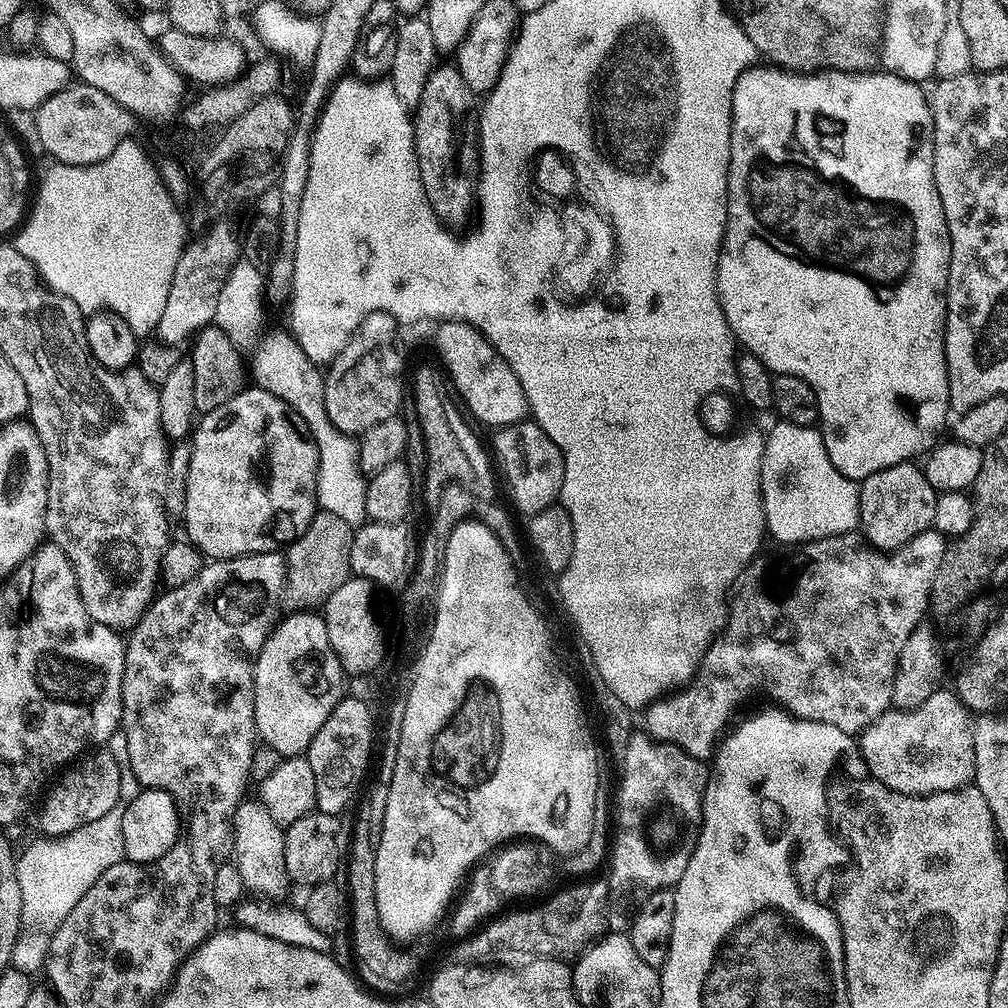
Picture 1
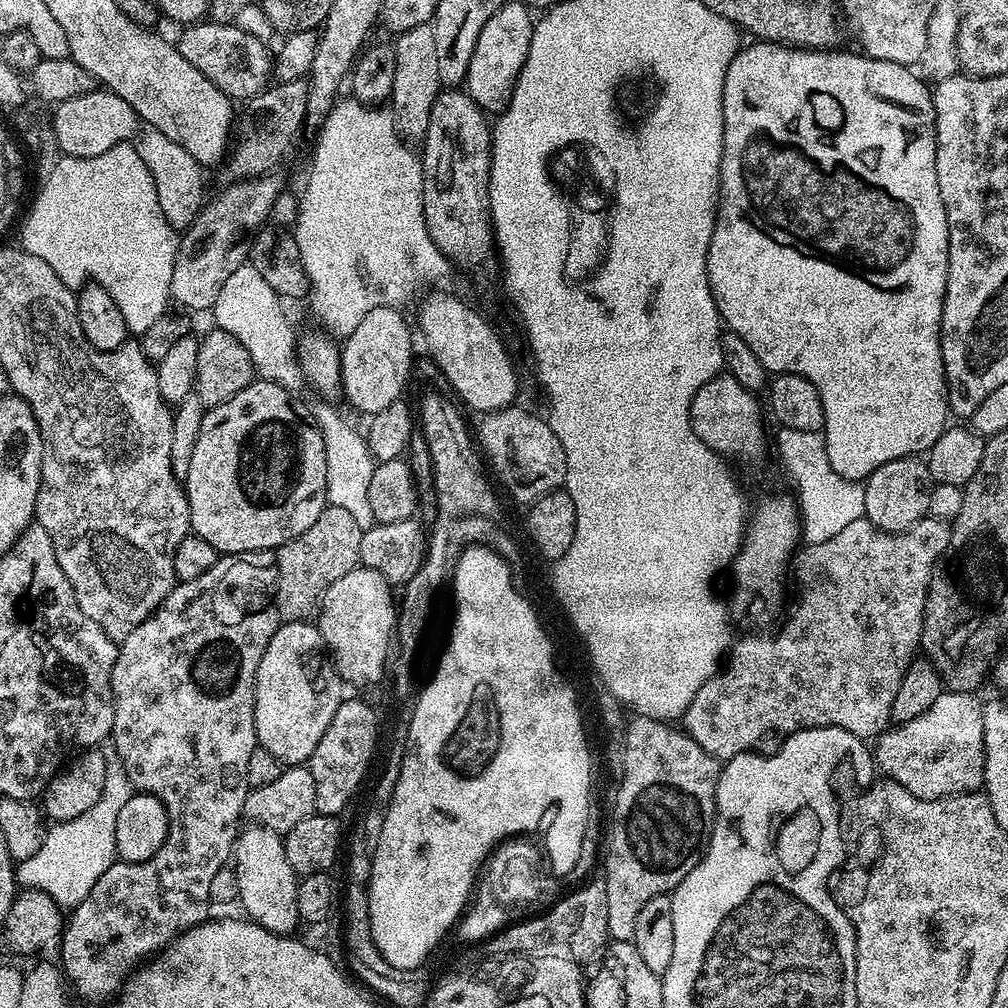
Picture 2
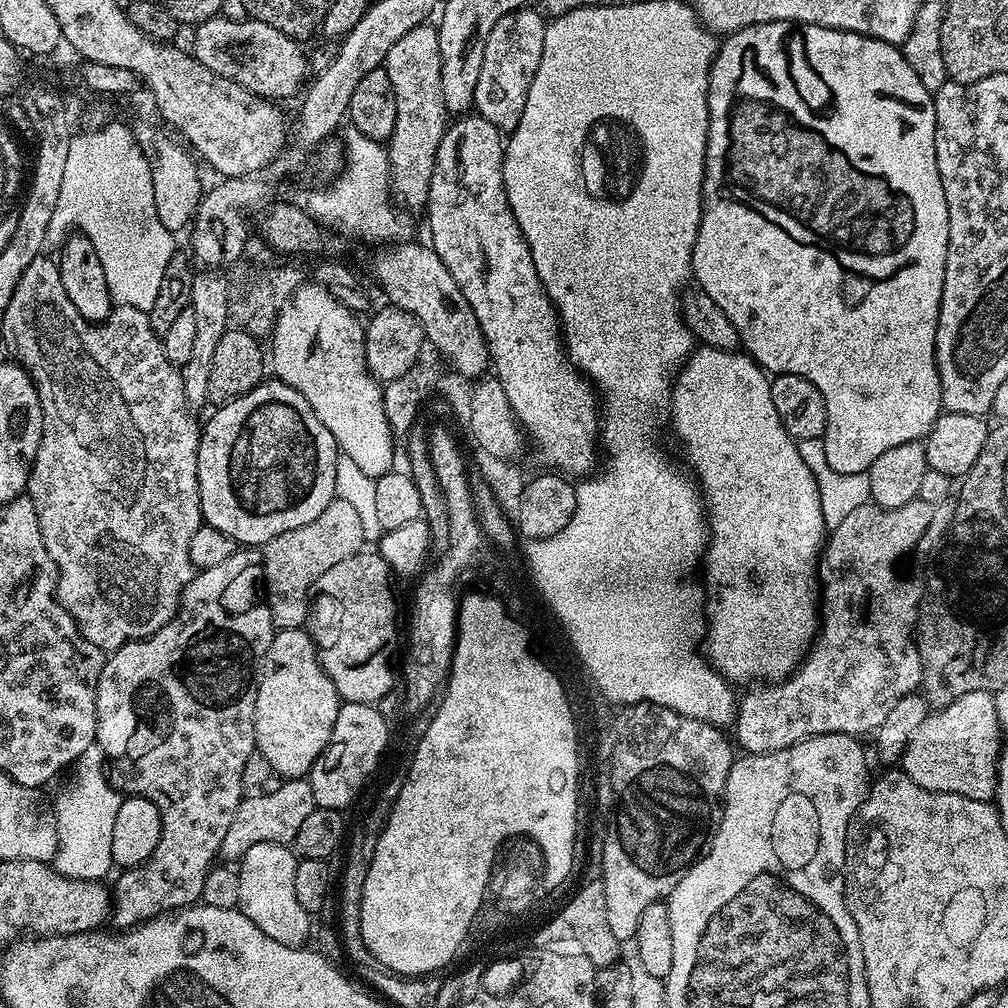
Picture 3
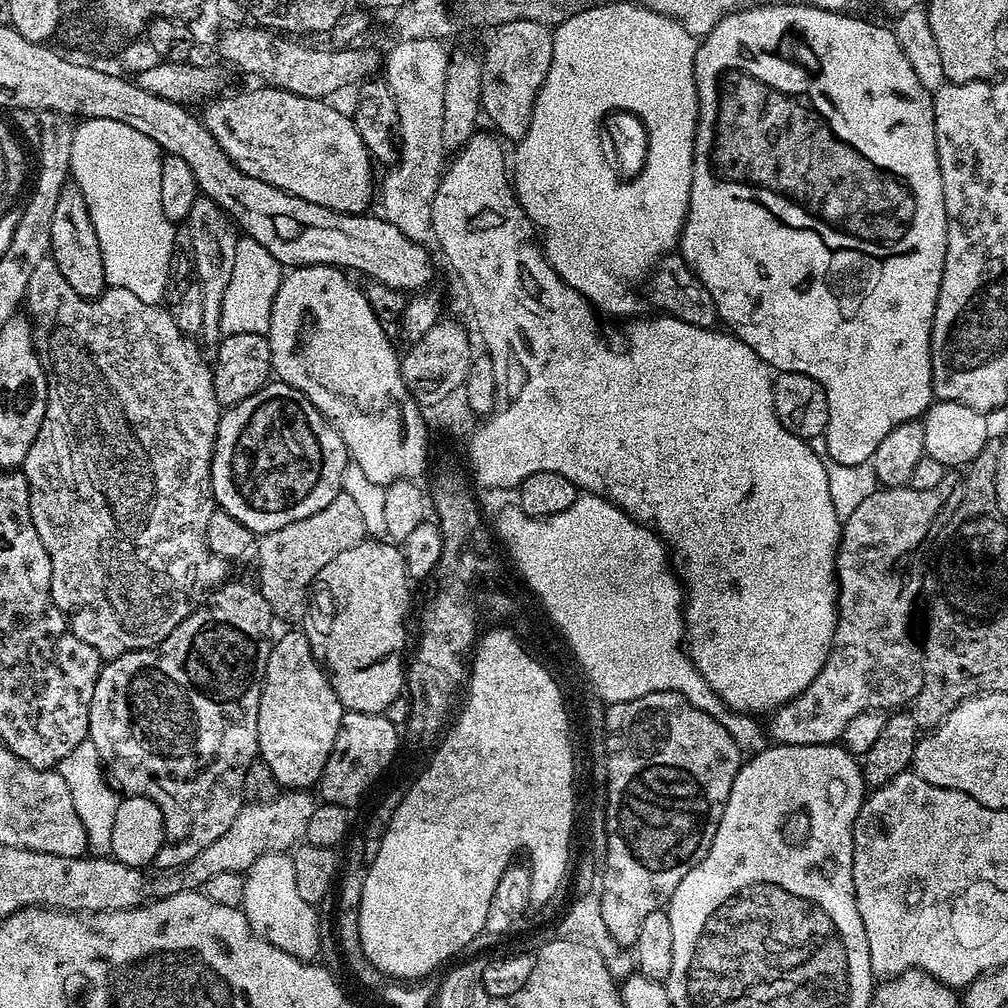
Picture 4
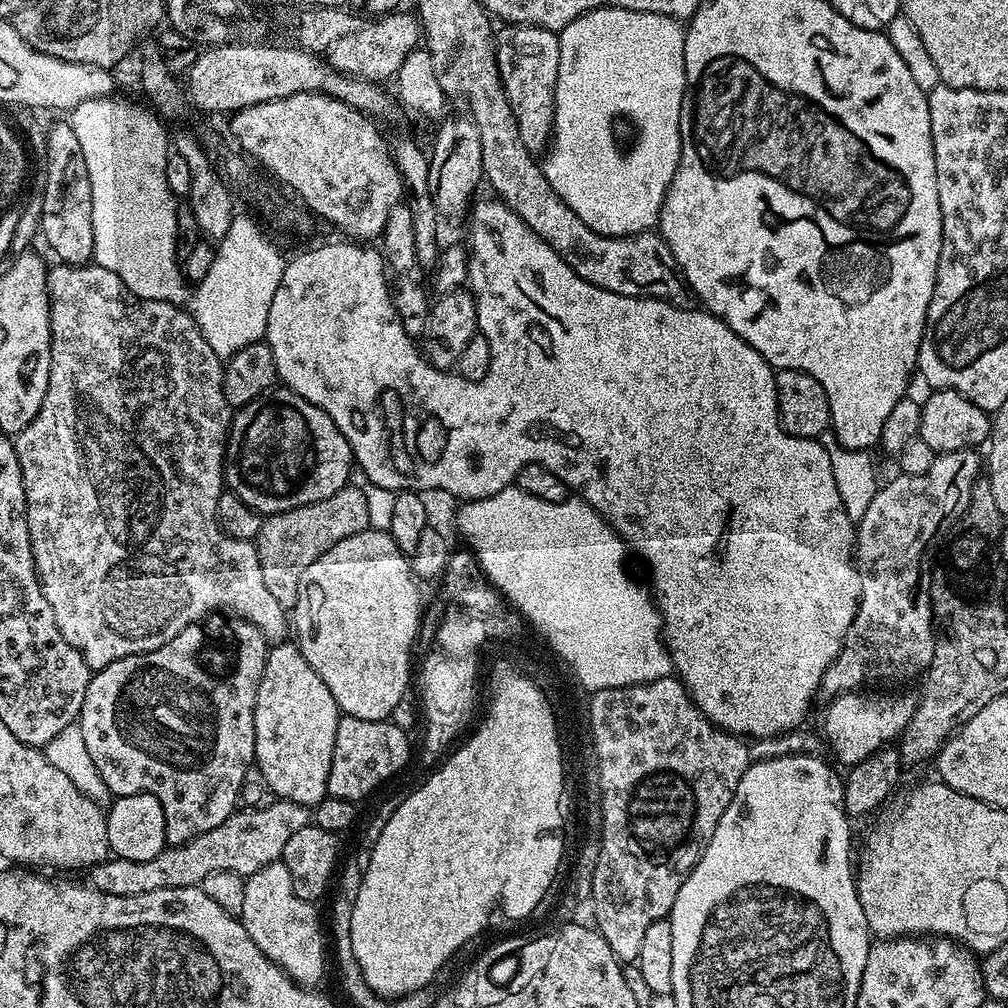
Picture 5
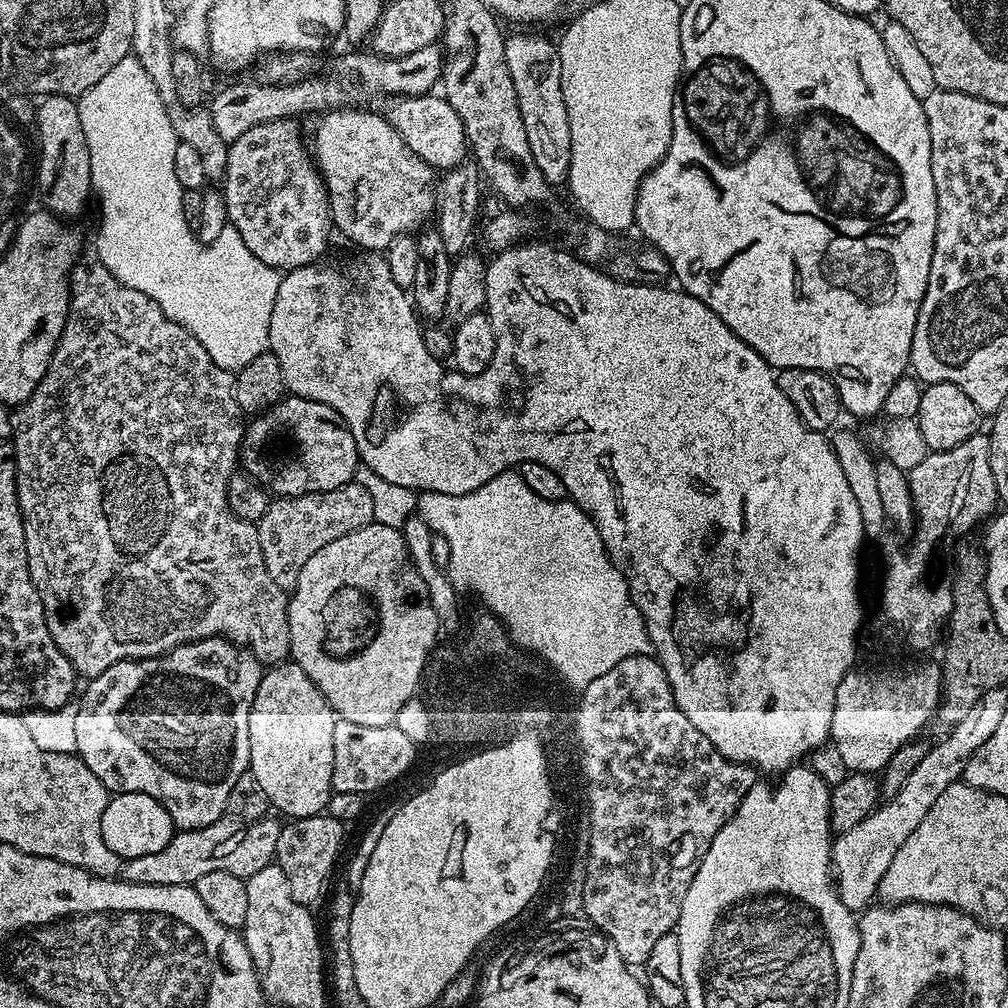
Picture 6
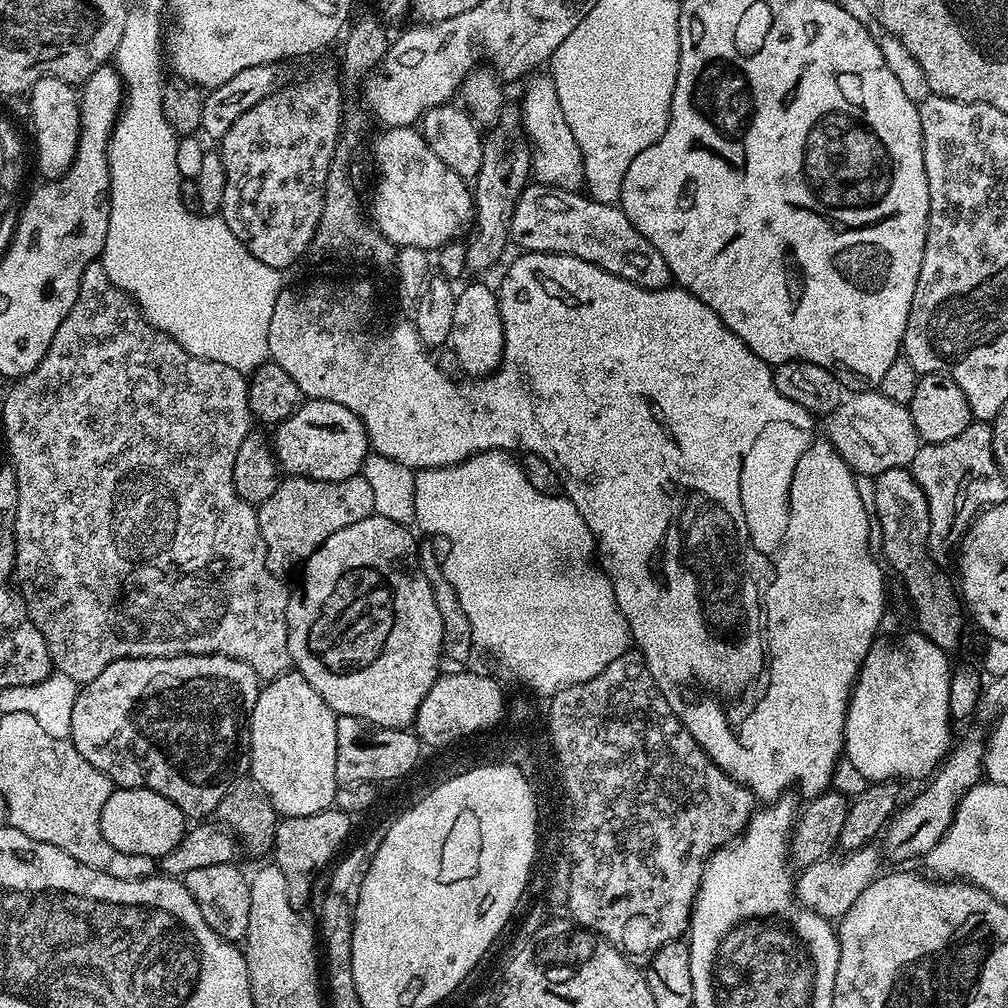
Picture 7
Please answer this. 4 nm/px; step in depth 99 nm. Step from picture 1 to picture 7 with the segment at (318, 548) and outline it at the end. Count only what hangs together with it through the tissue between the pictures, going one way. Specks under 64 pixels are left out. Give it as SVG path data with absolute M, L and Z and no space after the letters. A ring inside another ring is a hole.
M362 474L339 480L326 482L305 476L288 476L281 479L278 490L266 498L256 508L258 526L262 530L262 538L268 551L268 568L276 576L287 577L287 572L299 569L338 530L350 526L354 522L362 522L362 518L374 513L374 493L370 490L370 482Z

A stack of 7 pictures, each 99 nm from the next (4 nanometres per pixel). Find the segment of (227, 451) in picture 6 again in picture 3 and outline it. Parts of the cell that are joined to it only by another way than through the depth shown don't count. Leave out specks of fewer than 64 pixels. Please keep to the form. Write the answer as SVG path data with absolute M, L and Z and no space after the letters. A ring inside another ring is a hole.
M40 255L26 267L2 321L4 332L16 351L15 359L36 382L44 415L42 438L36 451L36 460L32 463L32 473L28 476L26 495L34 502L42 542L46 542L46 550L50 550L50 558L56 567L56 596L61 606L76 619L80 632L88 641L98 646L101 652L111 654L131 640L145 640L170 623L180 608L180 595L192 581L194 569L190 562L190 538L194 538L194 530L198 530L202 523L198 494L198 446L202 424L192 417L194 412L183 390L181 369L172 364L165 354L161 337L151 326L149 313L121 304L113 307L104 323L91 324L82 318L82 314L78 314L78 310L74 310L74 302L66 298L66 286L62 286L59 263L47 258L47 255Z

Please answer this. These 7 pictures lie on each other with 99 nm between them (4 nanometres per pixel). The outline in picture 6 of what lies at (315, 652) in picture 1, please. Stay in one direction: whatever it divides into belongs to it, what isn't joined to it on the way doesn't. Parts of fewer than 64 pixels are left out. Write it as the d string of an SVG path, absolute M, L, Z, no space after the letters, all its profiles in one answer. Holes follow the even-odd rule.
M285 662L269 667L267 671L261 675L260 685L258 686L258 694L254 694L254 706L250 710L250 762L248 767L250 773L257 779L258 784L262 788L263 794L266 794L269 805L273 809L280 811L279 815L284 818L293 820L301 820L307 816L321 815L328 807L328 799L332 797L332 771L334 770L334 726L337 722L336 711L328 704L328 700L318 690L318 686L314 686L314 682L310 682L310 678L306 674L306 670L302 670L302 666L298 666L294 662Z

